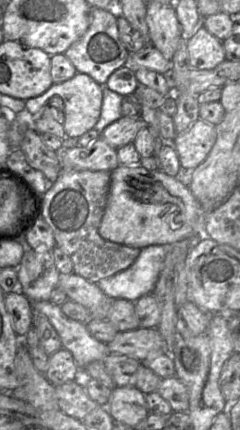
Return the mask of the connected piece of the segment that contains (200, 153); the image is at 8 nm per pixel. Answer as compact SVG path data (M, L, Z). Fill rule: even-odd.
M197 119L186 131L177 133L173 140L181 167L194 170L208 156L216 141L215 125Z

